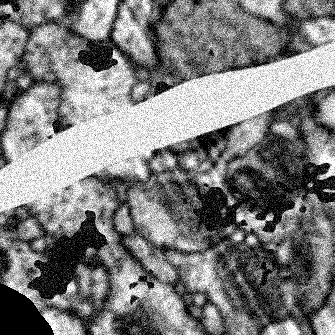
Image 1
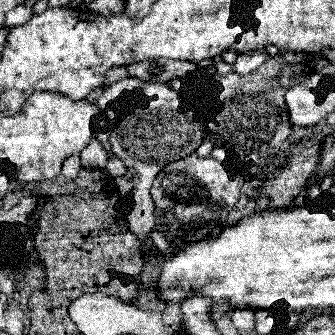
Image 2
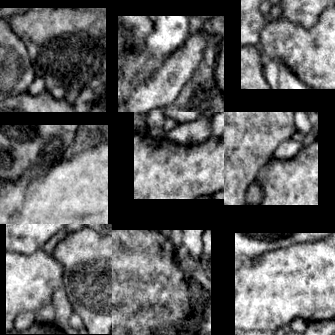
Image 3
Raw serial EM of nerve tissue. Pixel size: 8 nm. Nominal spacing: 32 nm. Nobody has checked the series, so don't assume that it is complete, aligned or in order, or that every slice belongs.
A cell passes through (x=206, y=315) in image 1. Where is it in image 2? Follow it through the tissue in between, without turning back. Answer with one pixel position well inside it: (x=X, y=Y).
(x=245, y=63)

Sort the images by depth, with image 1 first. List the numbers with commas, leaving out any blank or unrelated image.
1, 2, 3

